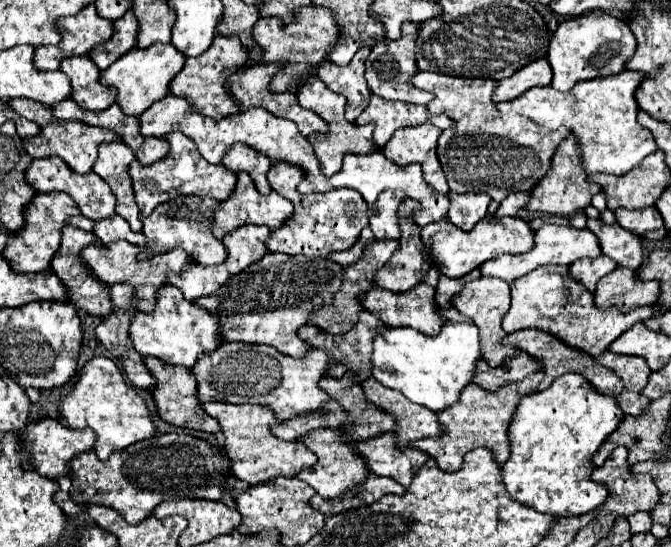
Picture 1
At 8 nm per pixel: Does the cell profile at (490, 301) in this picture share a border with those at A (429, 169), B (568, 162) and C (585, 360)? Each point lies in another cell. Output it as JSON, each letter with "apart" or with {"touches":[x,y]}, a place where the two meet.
{"A":"apart","B":"apart","C":{"touches":[508,343]}}

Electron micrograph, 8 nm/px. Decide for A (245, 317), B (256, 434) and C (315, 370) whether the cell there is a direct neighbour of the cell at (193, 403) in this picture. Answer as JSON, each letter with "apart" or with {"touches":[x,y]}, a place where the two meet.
{"A":"apart","B":{"touches":[205,410]},"C":{"touches":[196,386]}}

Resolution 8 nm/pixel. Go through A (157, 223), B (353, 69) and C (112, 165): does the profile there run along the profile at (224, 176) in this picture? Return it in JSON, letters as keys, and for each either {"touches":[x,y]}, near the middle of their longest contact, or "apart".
{"A":{"touches":[180,196]},"B":"apart","C":{"touches":[132,187]}}

